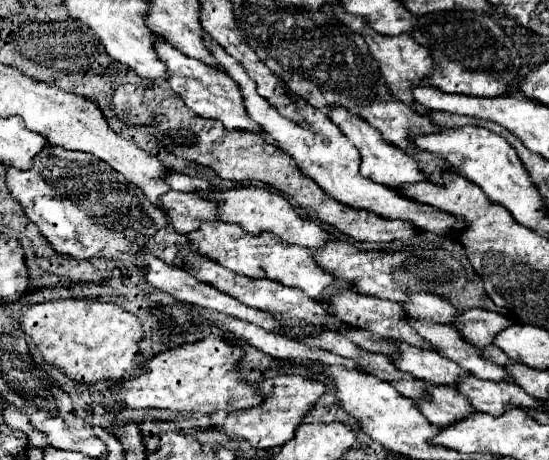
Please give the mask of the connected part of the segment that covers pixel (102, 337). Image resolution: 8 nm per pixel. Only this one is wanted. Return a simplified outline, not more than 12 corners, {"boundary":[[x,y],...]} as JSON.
{"boundary":[[118,304],[22,306],[18,328],[74,382],[122,382],[140,320]]}

